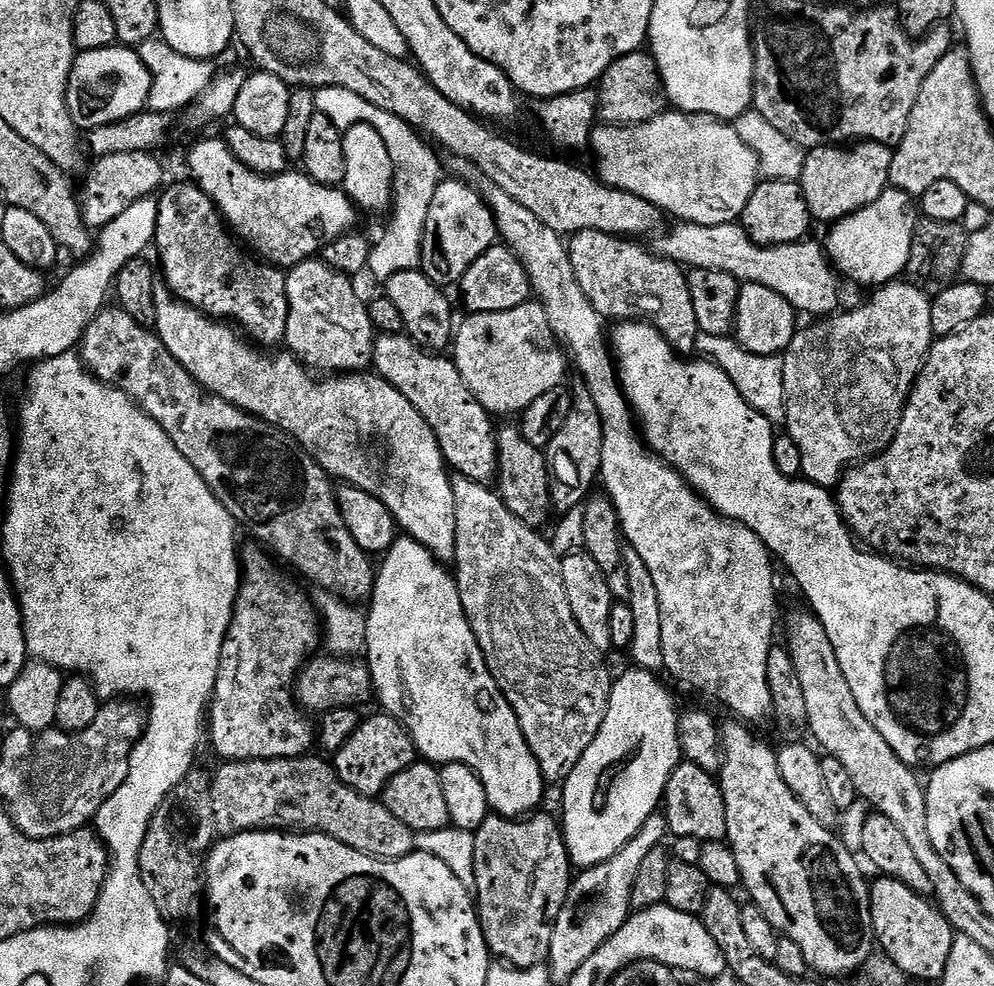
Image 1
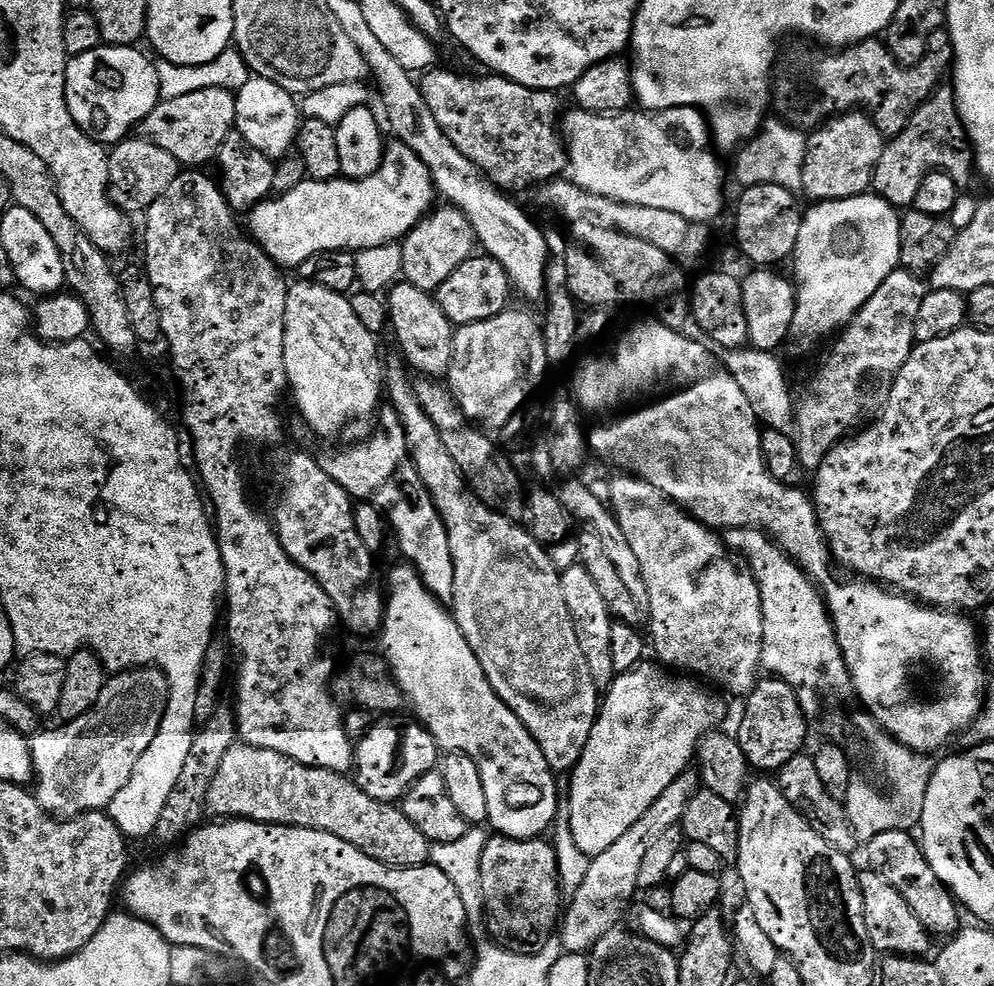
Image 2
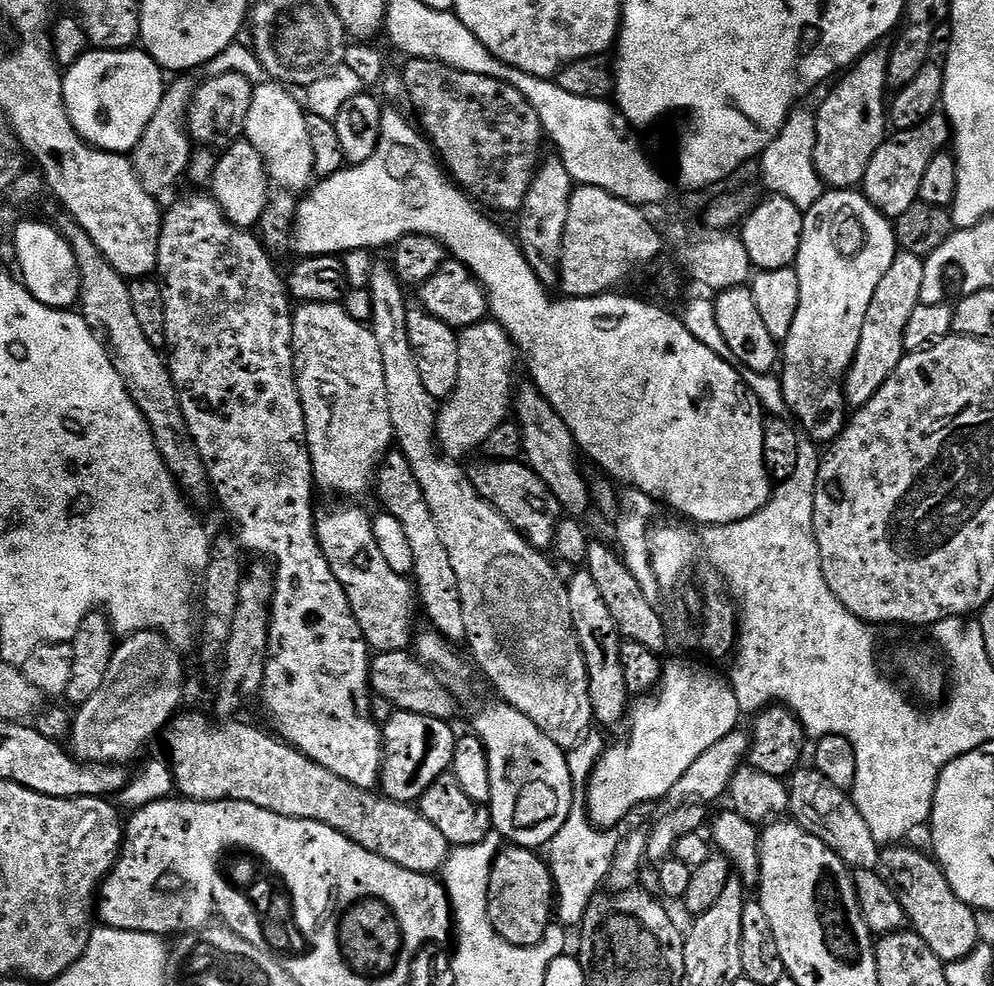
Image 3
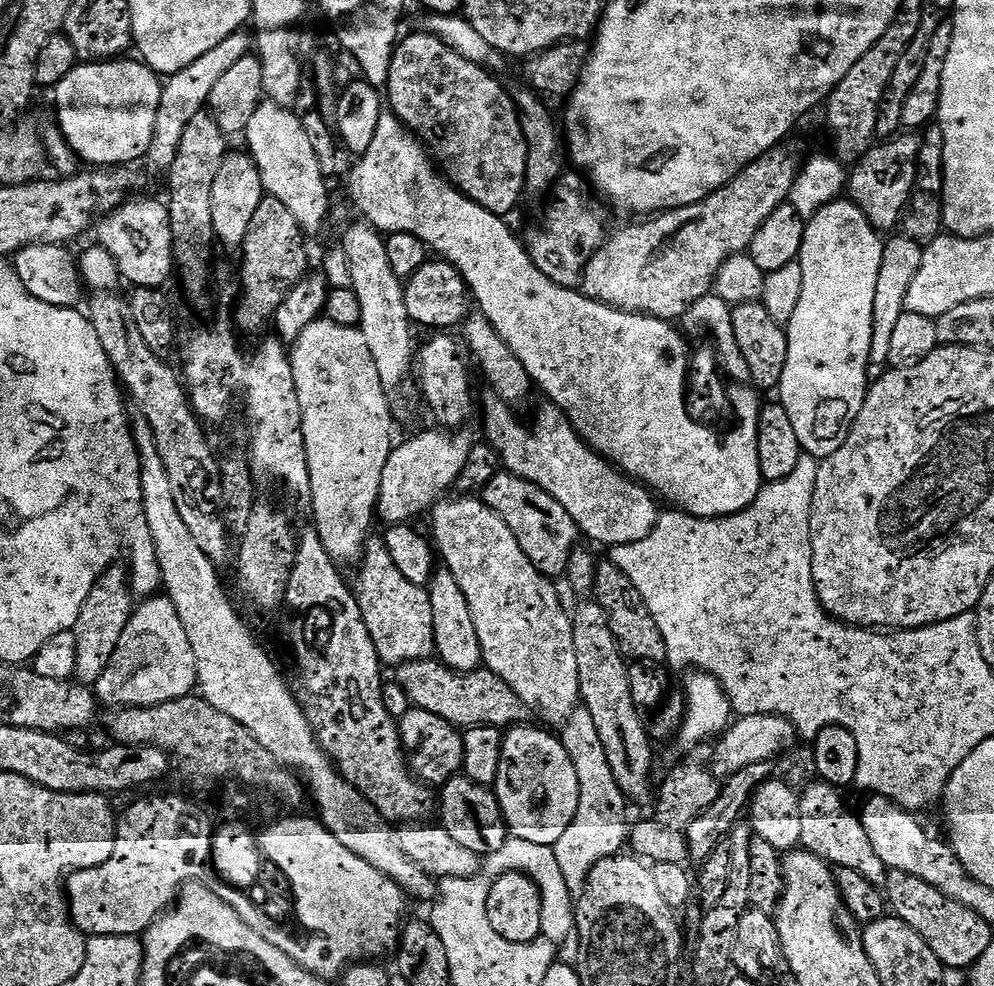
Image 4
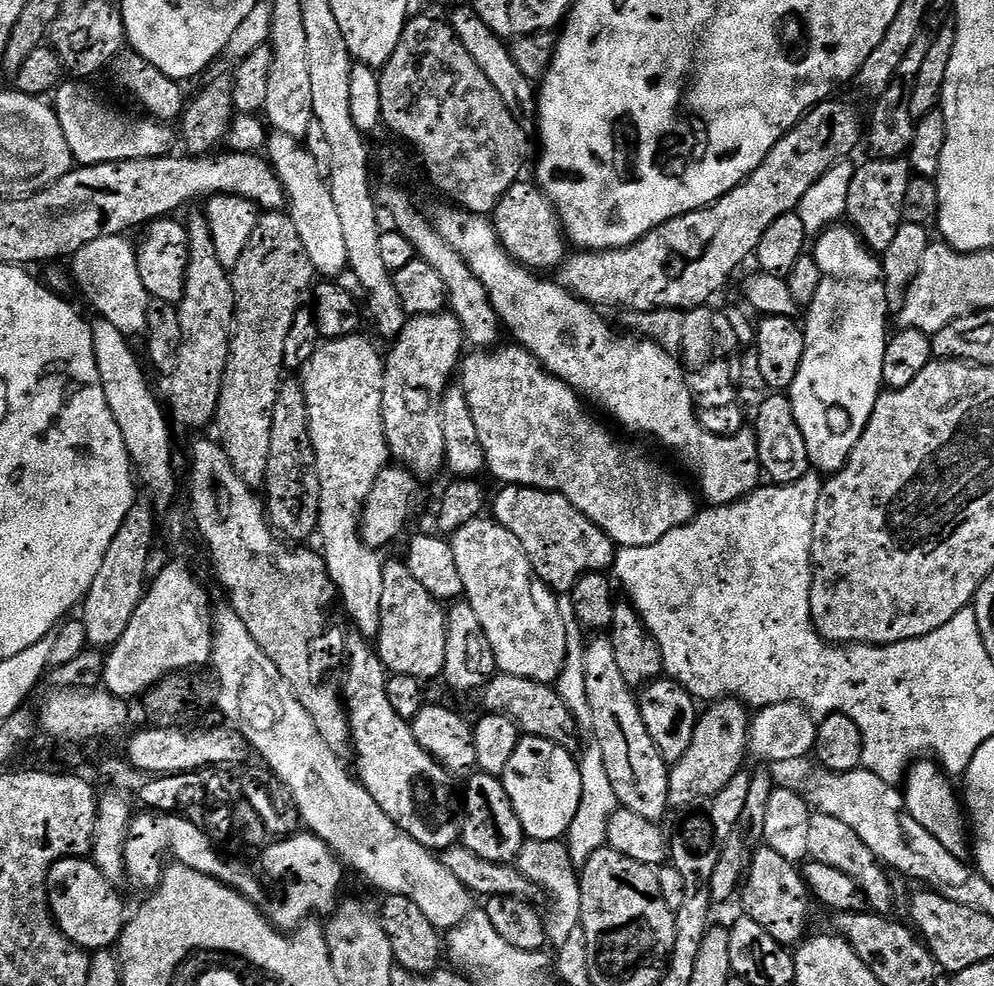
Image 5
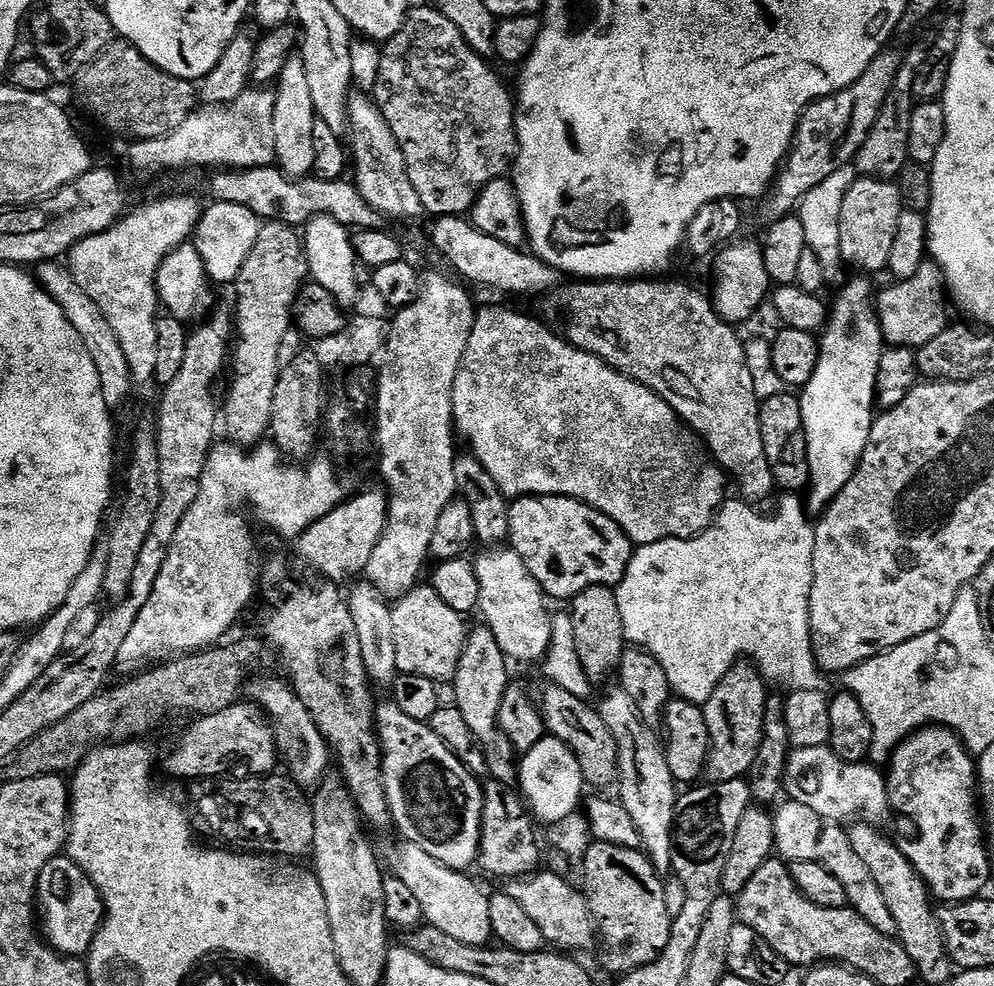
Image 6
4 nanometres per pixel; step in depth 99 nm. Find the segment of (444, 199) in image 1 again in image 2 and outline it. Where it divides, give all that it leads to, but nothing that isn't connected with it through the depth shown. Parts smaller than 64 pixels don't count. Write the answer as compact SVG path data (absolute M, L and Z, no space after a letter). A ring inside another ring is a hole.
M455 206L443 207L437 207L423 220L419 220L402 241L403 279L419 288L436 289L446 278L450 278L450 274L454 274L454 270L458 270L458 266L462 266L462 262L469 260L478 248L476 231L467 214Z

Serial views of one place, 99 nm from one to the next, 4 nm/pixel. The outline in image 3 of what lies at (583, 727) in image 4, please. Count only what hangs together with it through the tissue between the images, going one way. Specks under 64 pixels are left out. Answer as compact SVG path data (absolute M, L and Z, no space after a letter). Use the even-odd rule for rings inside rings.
M596 730L589 731L575 747L569 749L566 754L567 766L570 770L572 784L572 802L570 814L567 820L562 824L561 830L554 836L550 844L546 848L546 859L549 868L552 871L552 882L556 888L556 918L566 926L579 927L585 918L586 910L589 908L590 902L598 894L599 888L604 880L611 875L613 866L613 858L616 856L617 846L619 844L619 835L609 829L600 829L588 817L588 782L592 776L596 764L600 761L601 754L608 746L607 741L596 733Z

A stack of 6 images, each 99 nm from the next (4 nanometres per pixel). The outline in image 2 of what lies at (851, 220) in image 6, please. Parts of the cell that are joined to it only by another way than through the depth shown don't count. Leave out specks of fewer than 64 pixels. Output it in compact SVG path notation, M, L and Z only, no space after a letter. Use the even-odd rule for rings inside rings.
M947 86L937 88L935 94L917 110L914 118L910 118L906 130L887 141L882 162L876 167L875 191L891 204L915 205L924 179L937 170L955 169L956 159L964 144L966 148L968 139L968 129L964 127L955 91Z

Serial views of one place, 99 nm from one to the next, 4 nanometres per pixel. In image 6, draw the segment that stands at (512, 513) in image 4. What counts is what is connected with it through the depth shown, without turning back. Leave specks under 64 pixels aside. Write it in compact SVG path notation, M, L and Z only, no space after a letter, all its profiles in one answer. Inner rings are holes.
M518 496L509 503L508 517L510 530L507 543L518 554L518 558L526 562L526 570L538 582L544 595L553 601L570 602L578 594L582 594L582 590L595 584L612 588L622 582L630 566L634 545L622 526L618 526L614 518L572 496Z

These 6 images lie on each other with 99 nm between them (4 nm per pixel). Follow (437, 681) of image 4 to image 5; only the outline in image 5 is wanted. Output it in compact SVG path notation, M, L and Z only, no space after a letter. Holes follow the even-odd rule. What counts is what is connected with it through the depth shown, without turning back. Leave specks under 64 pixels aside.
M500 672L491 677L482 689L484 712L503 712L518 725L524 736L537 736L543 740L555 740L566 749L571 749L572 739L578 734L578 727L570 707L551 684L534 682L530 678L518 678L514 674Z

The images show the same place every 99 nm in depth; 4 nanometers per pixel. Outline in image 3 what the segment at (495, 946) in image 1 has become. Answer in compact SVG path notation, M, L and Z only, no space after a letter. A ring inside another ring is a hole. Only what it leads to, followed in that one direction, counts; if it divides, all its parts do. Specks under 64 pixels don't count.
M515 846L501 847L490 870L488 913L500 937L519 948L535 948L545 943L548 923L554 920L556 888L547 859L539 851Z

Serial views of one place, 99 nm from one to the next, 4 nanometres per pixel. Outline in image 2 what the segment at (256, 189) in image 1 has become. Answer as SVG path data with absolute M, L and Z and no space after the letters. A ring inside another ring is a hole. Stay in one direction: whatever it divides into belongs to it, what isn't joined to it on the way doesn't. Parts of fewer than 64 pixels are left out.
M392 142L385 147L382 166L373 176L361 180L303 180L301 184L294 186L294 190L273 195L251 209L247 227L252 239L264 247L275 264L279 264L284 270L296 270L301 264L324 253L357 253L365 248L403 241L408 231L433 211L437 203L435 200L438 200L436 183L432 181L426 162L410 146Z

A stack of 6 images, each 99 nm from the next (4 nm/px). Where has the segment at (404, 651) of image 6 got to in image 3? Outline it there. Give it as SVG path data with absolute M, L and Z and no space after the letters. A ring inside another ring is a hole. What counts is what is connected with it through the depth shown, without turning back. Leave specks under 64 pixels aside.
M336 508L333 512L320 512L316 521L316 537L320 543L334 578L346 590L354 618L362 626L364 641L373 653L403 652L414 644L412 623L418 616L418 600L409 577L394 574L386 562L382 550L378 550L378 538L374 538L373 517L360 508Z

